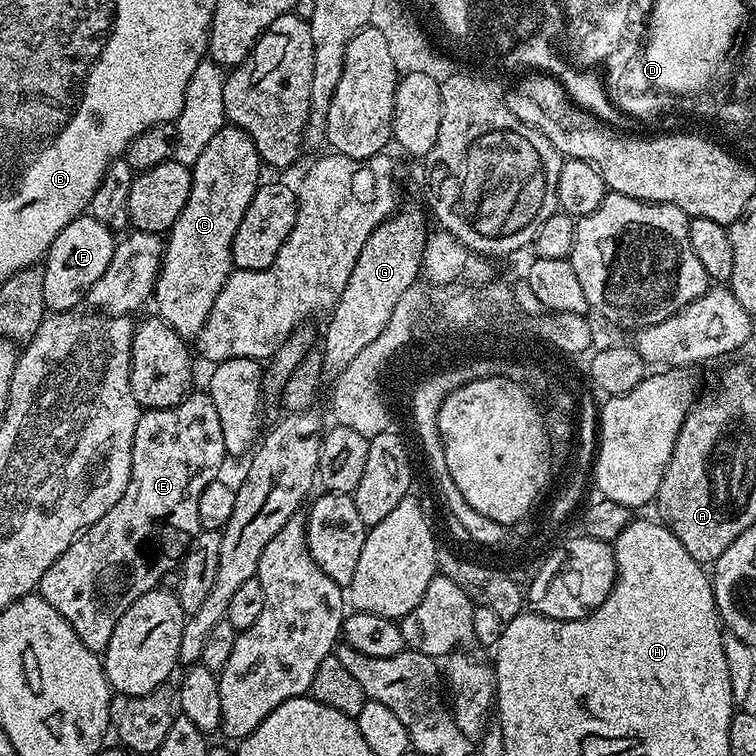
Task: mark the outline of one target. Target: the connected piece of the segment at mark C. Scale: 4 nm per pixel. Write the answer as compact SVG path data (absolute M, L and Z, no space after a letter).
M225 126L206 142L198 162L191 165L192 189L190 198L186 198L186 206L182 206L182 214L174 222L174 226L166 233L164 259L160 262L160 273L156 275L154 289L155 311L161 320L165 320L176 333L185 338L200 335L202 326L210 314L210 306L214 306L214 298L218 298L218 290L226 282L226 278L234 271L232 262L232 243L234 234L238 234L238 226L242 226L242 218L254 198L256 189L262 183L260 177L262 161L254 142L241 128Z

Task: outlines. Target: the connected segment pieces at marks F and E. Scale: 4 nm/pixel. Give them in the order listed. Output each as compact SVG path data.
M90 214L79 216L70 226L66 226L54 238L48 247L48 255L42 261L44 277L42 291L46 297L48 312L70 312L79 309L88 292L106 274L106 266L110 266L110 258L114 258L118 240L113 229L107 228Z
M196 390L184 397L181 404L169 408L150 408L141 411L132 443L132 469L126 490L98 522L84 529L76 541L52 563L50 570L42 574L38 595L82 638L90 651L102 654L114 634L114 626L134 606L142 594L152 591L161 583L168 571L175 569L184 559L193 538L202 531L198 518L198 498L210 482L221 475L220 467L226 461L222 442L222 422L218 422L218 410L203 391Z

